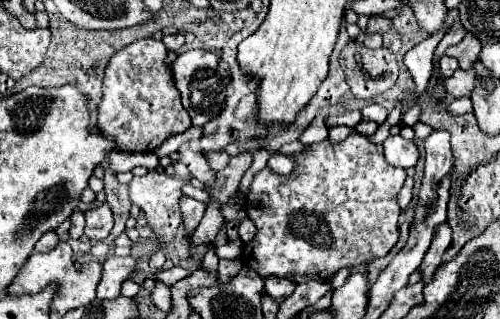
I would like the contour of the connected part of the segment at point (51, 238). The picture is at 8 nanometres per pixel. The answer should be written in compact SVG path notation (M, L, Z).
M52 231L52 233L46 233L46 235L42 235L40 237L40 241L36 243L36 247L34 247L34 251L36 253L46 253L46 251L50 251L50 249L54 249L54 245L58 243L58 235Z

